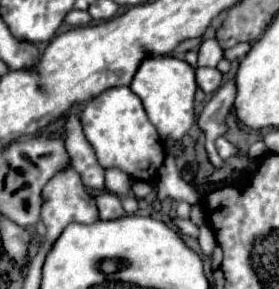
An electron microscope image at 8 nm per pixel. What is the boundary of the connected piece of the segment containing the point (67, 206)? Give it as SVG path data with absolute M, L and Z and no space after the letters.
M72 167L60 171L60 175L52 177L44 189L44 207L42 207L42 223L46 225L46 243L52 245L60 233L64 231L64 227L68 223L94 223L98 221L98 207L96 207L96 199L92 195L86 193L86 187L80 183L80 175L76 175L76 171Z

